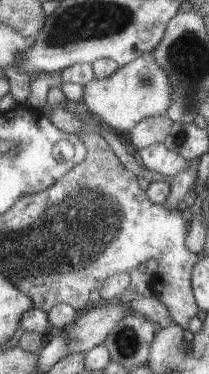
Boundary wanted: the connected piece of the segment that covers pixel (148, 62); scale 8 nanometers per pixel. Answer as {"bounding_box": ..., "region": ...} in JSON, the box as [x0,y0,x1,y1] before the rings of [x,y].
{"bounding_box":[81,54,172,136],"region":[[[140,54],[129,63],[119,66],[110,76],[86,82],[81,86],[82,104],[94,120],[100,120],[115,132],[123,136],[143,118],[162,115],[168,108],[172,88],[166,80],[166,74],[154,62],[152,54]]]}

